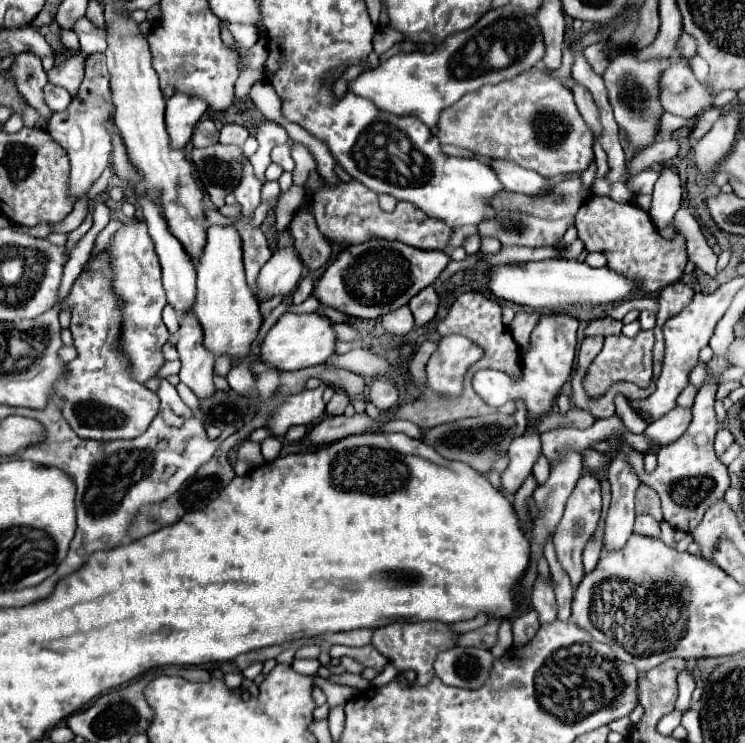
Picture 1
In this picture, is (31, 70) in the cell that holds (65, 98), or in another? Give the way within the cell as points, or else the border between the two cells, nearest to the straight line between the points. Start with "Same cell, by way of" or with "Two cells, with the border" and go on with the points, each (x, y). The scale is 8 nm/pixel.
Two cells, with the border (49, 81), (44, 86), (43, 89), (44, 100), (46, 101), (46, 104), (50, 107), (50, 110), (53, 113)

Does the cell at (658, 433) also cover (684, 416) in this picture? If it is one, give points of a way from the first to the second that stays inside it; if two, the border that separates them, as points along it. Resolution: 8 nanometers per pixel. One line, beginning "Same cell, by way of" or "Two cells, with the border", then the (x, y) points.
Same cell, by way of (670, 424)

